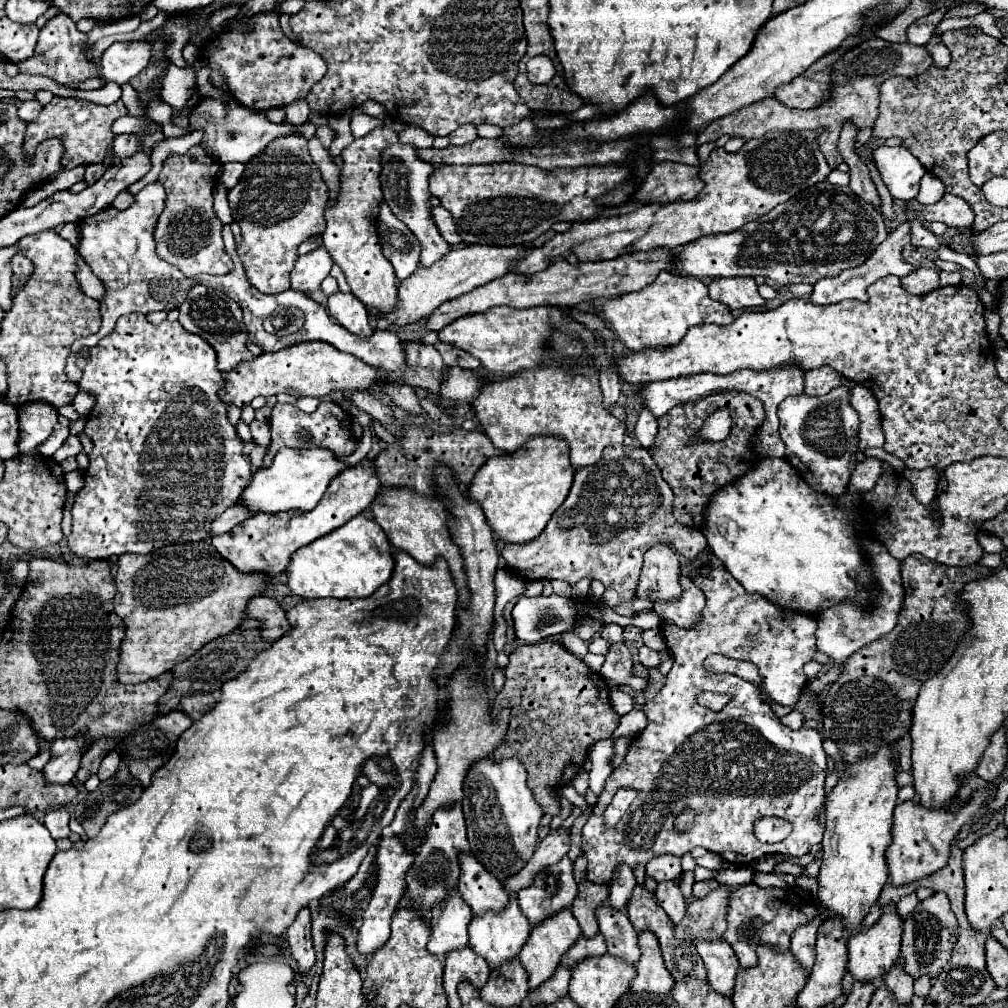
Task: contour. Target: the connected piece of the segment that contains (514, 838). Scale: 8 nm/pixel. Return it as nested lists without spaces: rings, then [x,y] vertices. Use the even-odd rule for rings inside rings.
[[[482,758],[474,762],[466,772],[462,808],[468,828],[470,852],[498,880],[518,874],[536,850],[536,830],[542,818],[542,808],[534,800],[532,790],[526,786],[524,764],[518,758],[508,758],[502,762]]]

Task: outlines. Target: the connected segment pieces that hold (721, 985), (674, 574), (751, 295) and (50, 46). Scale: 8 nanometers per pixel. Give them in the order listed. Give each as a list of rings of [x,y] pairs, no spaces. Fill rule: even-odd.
[[[694,940],[694,946],[704,960],[706,974],[710,986],[724,996],[732,996],[734,992],[734,976],[740,968],[738,958],[734,950],[730,950],[730,944],[726,940]]]
[[[656,544],[644,554],[644,566],[642,566],[642,574],[640,574],[640,582],[638,582],[636,590],[644,590],[644,596],[650,598],[652,602],[656,602],[656,600],[658,602],[668,602],[682,592],[680,562],[678,562],[676,552],[668,544]]]
[[[716,278],[708,284],[710,298],[726,304],[730,310],[738,308],[758,308],[764,298],[758,294],[754,278]]]
[[[56,14],[52,20],[46,22],[46,26],[40,30],[40,38],[36,44],[36,54],[34,58],[20,62],[18,68],[24,74],[42,74],[48,76],[52,80],[56,80],[58,84],[70,84],[70,82],[84,82],[90,76],[94,76],[92,68],[88,66],[86,56],[82,54],[82,44],[86,40],[86,34],[76,30],[74,20],[68,14]]]

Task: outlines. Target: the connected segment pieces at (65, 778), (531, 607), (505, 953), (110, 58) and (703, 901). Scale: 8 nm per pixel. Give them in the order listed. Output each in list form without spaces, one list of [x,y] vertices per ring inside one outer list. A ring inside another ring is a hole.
[[[76,734],[74,738],[54,740],[50,750],[52,750],[52,758],[44,768],[46,782],[68,784],[80,768],[80,758],[86,752],[86,736]]]
[[[556,594],[548,598],[520,596],[512,610],[516,638],[528,644],[536,644],[542,638],[558,636],[578,624],[578,620],[582,618],[580,610],[584,610],[584,606],[576,606],[570,598],[562,598]],[[574,612],[578,614],[576,620]]]
[[[516,892],[508,894],[510,900],[508,904],[504,906],[504,910],[500,912],[494,912],[494,910],[488,910],[484,914],[478,914],[472,918],[470,926],[468,926],[468,934],[470,934],[470,948],[476,952],[476,954],[482,954],[490,968],[494,966],[500,966],[502,962],[506,960],[512,960],[518,956],[518,952],[522,950],[524,942],[528,940],[528,934],[530,934],[530,922],[526,920],[526,916],[522,914],[520,906],[518,906],[518,898],[516,898]]]
[[[114,42],[102,56],[102,74],[108,82],[126,84],[140,74],[152,56],[152,42]]]
[[[718,886],[716,890],[708,892],[704,898],[694,898],[688,904],[682,922],[676,924],[678,940],[720,938],[726,930],[728,898],[730,898],[730,890],[726,886]]]

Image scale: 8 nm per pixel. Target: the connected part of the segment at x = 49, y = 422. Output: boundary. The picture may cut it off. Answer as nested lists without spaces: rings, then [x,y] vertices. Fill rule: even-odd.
[[[30,402],[18,408],[18,420],[18,448],[22,454],[34,454],[38,450],[38,444],[42,444],[54,430],[54,424],[58,422],[58,410],[54,406],[48,406],[46,402]]]

